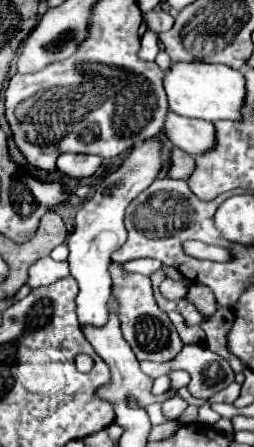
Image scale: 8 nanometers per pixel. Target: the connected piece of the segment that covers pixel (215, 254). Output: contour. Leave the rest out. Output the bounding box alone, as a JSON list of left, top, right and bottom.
[183,240,229,259]

